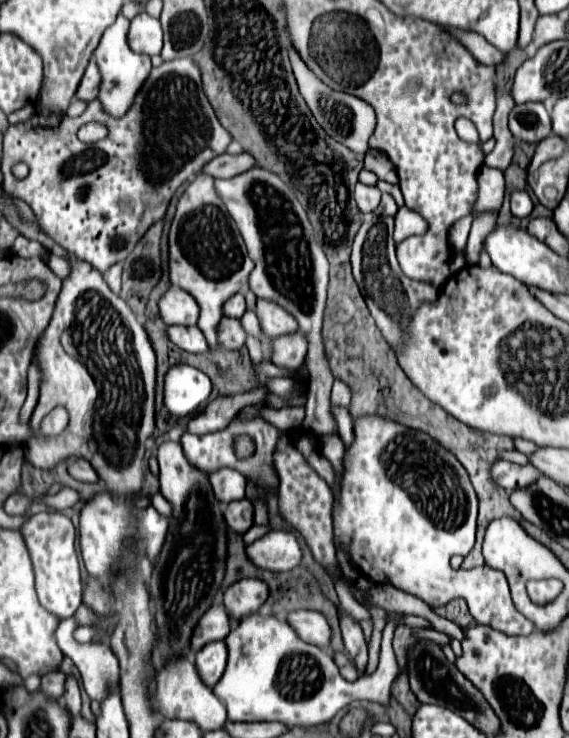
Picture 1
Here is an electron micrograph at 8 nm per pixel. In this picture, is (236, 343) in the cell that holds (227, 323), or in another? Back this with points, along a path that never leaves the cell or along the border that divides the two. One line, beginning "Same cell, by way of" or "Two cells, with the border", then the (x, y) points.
Same cell, by way of (239, 341)

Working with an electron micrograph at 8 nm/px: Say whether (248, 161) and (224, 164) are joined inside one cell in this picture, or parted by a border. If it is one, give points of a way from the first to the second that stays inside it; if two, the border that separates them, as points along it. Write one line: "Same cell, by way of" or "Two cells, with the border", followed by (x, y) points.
Same cell, by way of (236, 165)

